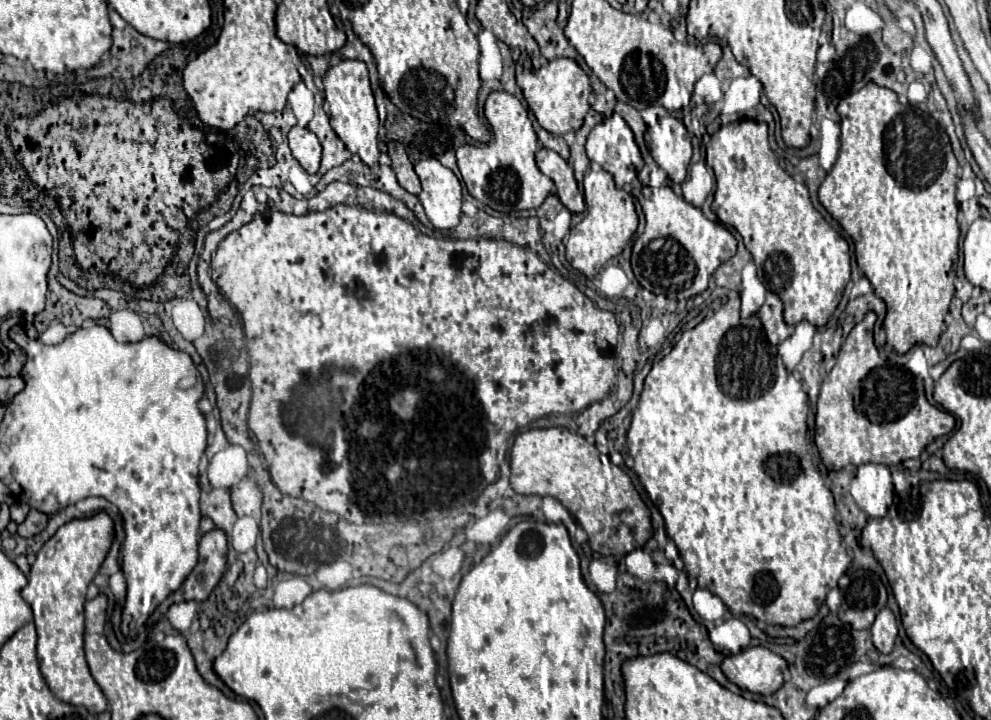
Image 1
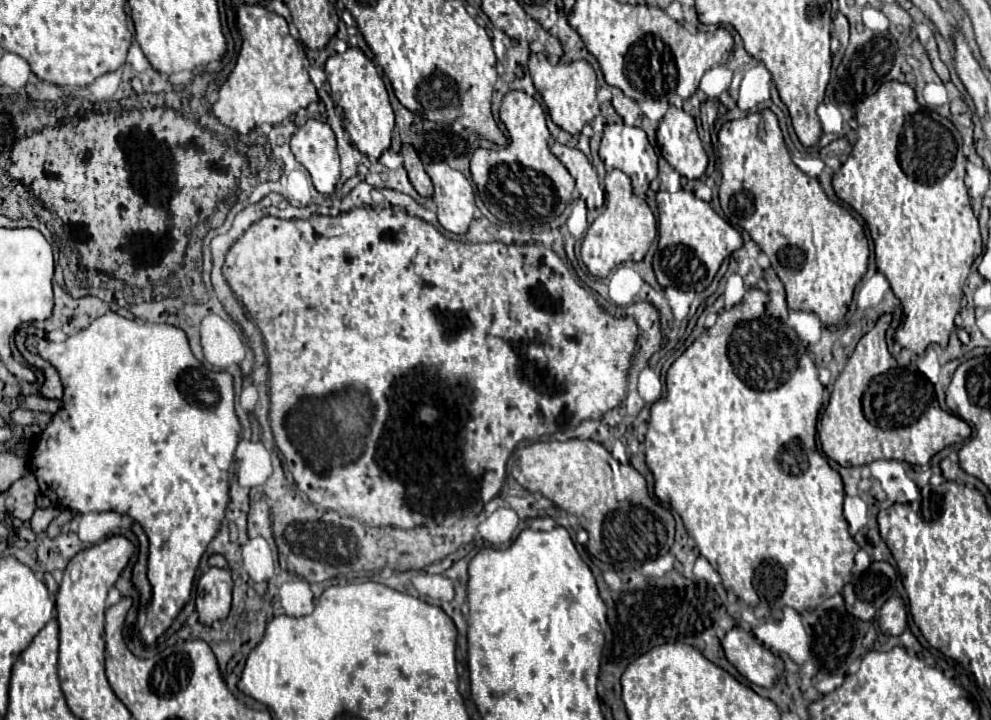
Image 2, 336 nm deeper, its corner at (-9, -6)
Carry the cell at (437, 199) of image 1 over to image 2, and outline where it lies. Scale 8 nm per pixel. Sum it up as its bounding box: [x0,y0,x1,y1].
[425,162,475,234]

